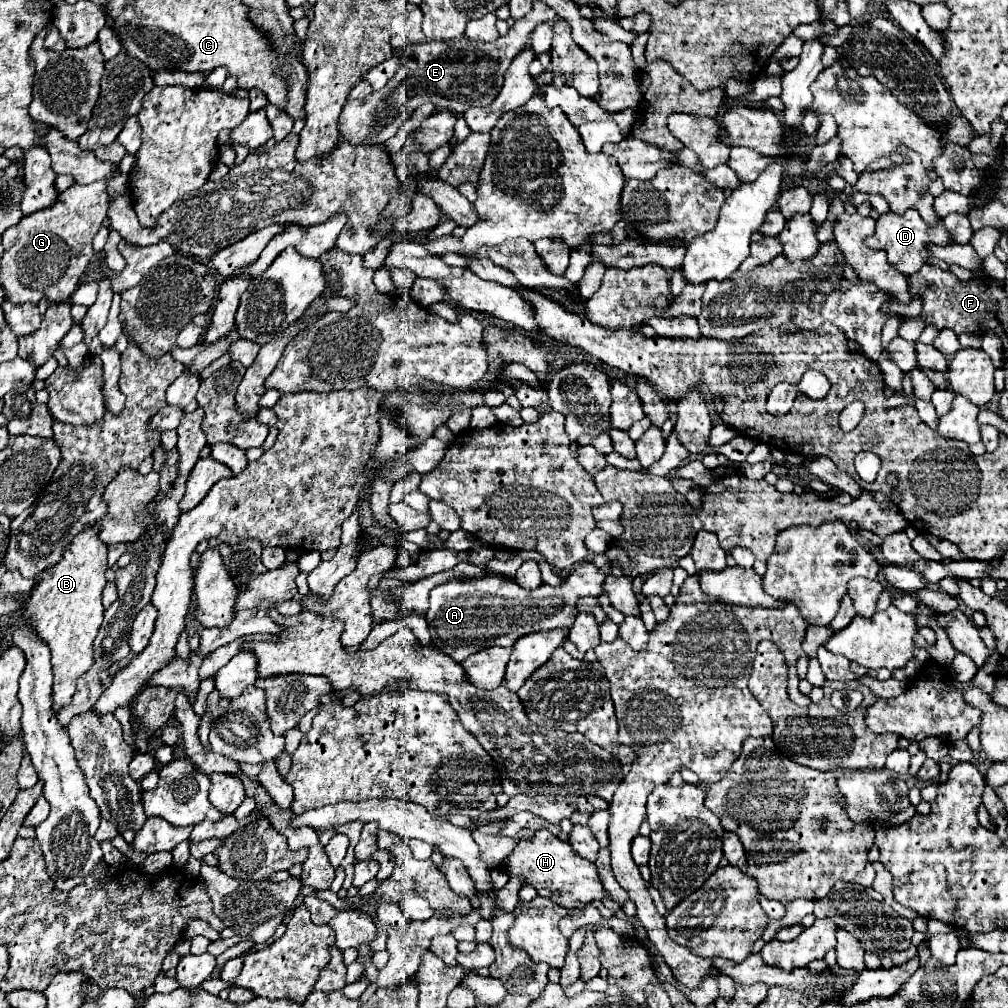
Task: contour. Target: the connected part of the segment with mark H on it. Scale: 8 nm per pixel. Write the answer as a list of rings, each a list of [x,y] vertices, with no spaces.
[[[548,830],[536,832],[534,840],[522,840],[514,848],[514,852],[506,858],[506,872],[510,876],[524,874],[526,884],[534,886],[538,890],[538,896],[546,896],[564,908],[584,908],[594,900],[610,898],[610,894],[604,890],[598,878],[598,870],[594,862],[586,862],[584,858],[578,858],[570,850],[568,842],[560,842]]]

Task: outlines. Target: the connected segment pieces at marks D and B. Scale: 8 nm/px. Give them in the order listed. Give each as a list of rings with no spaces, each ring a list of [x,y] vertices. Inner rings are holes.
[[[906,210],[906,214],[902,214],[902,216],[894,214],[894,212],[880,216],[876,222],[876,234],[870,238],[870,246],[882,248],[888,254],[888,262],[892,266],[896,266],[902,274],[914,274],[920,270],[922,264],[930,262],[928,246],[948,246],[952,242],[954,242],[954,238],[942,222],[928,226],[920,218],[918,210]]]
[[[90,526],[74,538],[70,548],[64,552],[62,560],[52,568],[44,570],[26,602],[26,620],[38,632],[42,640],[52,650],[52,668],[54,668],[54,710],[64,706],[74,690],[76,680],[92,666],[92,642],[98,634],[98,628],[104,618],[102,590],[106,586],[104,572],[108,570],[106,544],[98,540],[98,526]]]

